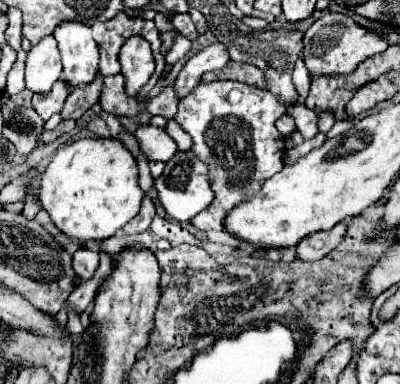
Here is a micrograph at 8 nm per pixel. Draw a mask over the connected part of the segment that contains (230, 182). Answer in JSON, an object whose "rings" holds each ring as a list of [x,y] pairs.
{"rings":[[[210,81],[210,83],[200,83],[198,89],[194,89],[194,93],[190,93],[190,97],[184,97],[178,103],[178,111],[174,115],[174,121],[192,137],[194,145],[192,151],[196,153],[196,157],[202,157],[202,161],[206,161],[210,165],[210,177],[214,177],[214,191],[216,191],[216,201],[204,209],[202,213],[198,213],[196,217],[190,219],[190,223],[200,229],[200,231],[222,231],[222,217],[226,217],[226,213],[246,201],[246,197],[252,197],[254,193],[258,193],[258,189],[264,185],[264,181],[272,175],[276,175],[282,167],[284,167],[284,137],[278,133],[278,129],[274,127],[274,121],[278,117],[282,117],[286,113],[286,109],[282,109],[282,103],[272,97],[270,91],[262,91],[258,87],[250,87],[246,83],[240,81]]]}

